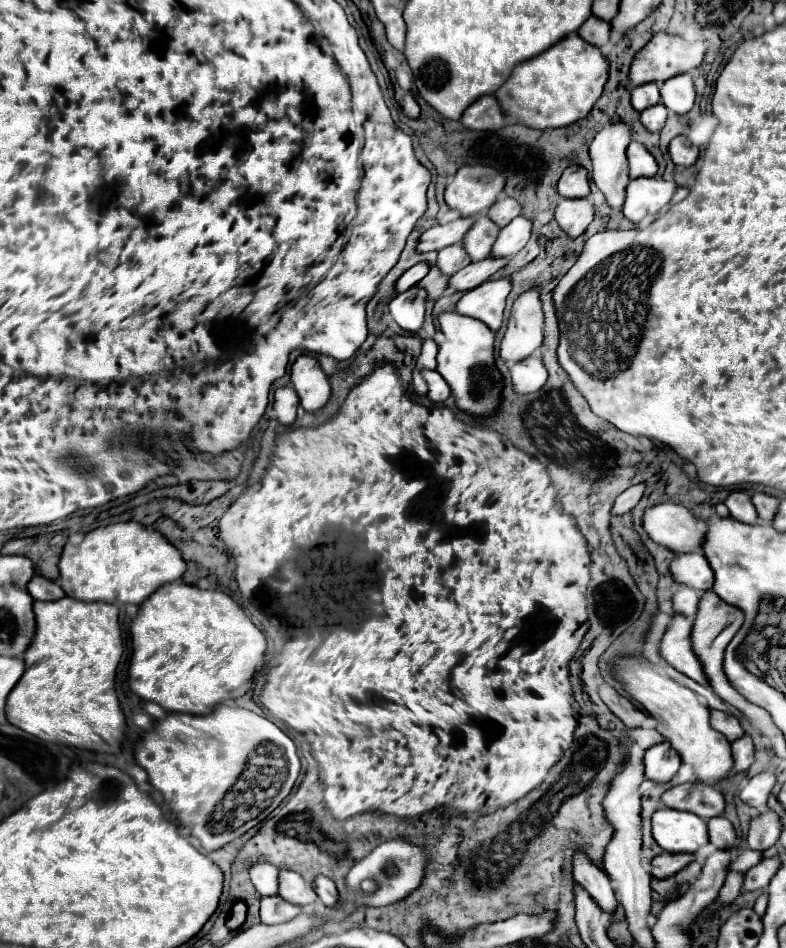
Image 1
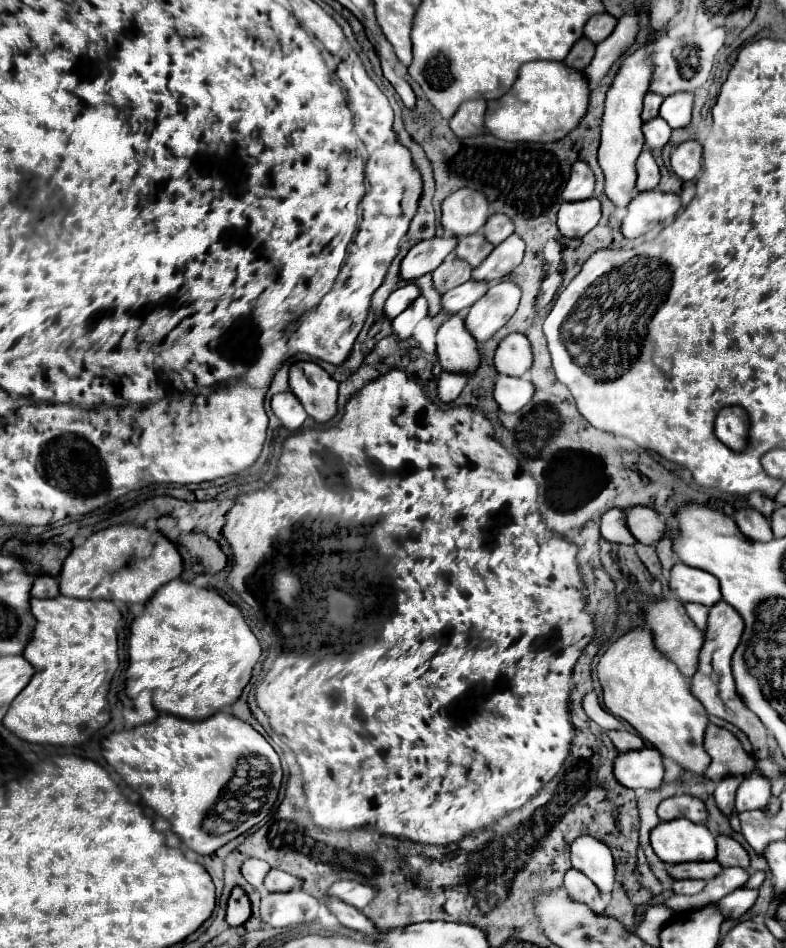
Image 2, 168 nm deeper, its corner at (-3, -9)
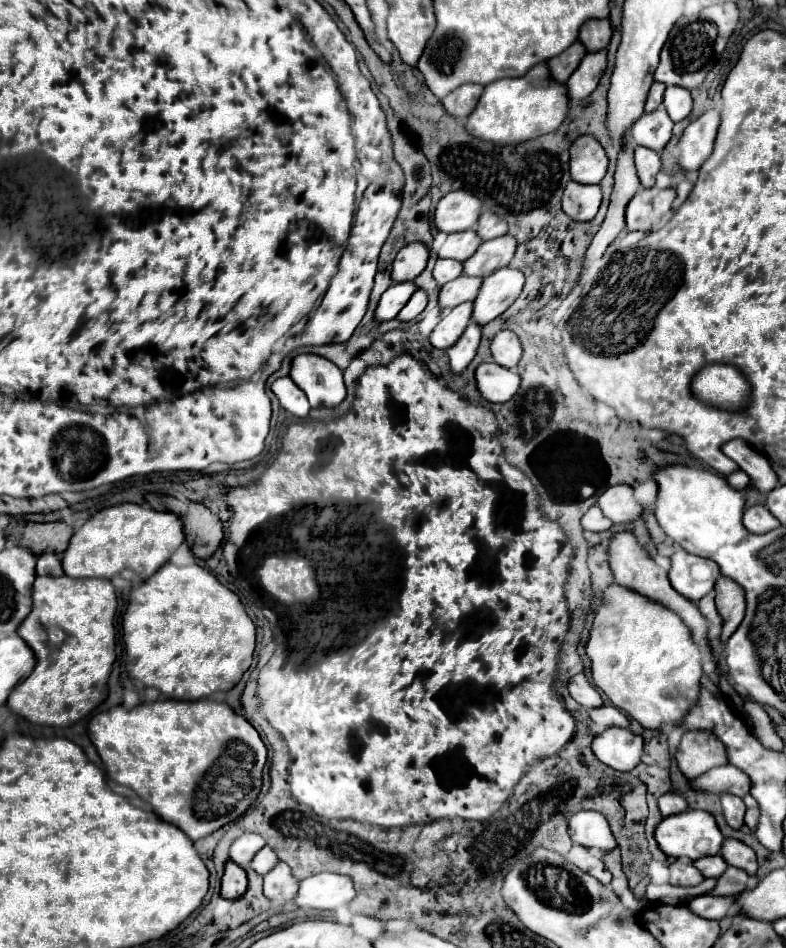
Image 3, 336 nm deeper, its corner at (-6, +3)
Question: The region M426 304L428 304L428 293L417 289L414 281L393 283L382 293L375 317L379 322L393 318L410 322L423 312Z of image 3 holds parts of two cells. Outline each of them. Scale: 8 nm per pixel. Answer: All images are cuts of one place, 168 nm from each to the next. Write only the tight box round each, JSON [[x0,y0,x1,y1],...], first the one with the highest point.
[[375,281,416,322],[397,289,428,322]]

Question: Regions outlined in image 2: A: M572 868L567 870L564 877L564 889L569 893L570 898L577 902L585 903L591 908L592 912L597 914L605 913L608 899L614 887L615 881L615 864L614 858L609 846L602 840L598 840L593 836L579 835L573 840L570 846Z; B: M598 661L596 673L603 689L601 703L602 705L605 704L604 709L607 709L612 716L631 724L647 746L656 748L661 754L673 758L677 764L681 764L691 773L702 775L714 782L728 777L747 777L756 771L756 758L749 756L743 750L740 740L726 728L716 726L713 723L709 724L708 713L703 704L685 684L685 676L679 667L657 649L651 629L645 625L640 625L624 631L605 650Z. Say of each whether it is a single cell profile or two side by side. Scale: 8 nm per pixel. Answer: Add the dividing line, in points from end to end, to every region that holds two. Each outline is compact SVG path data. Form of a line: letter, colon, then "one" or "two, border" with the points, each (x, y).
A: two, border (572, 868), (574, 867), (583, 873), (606, 896)
B: two, border (708, 723), (704, 729), (702, 748), (710, 760), (702, 774)

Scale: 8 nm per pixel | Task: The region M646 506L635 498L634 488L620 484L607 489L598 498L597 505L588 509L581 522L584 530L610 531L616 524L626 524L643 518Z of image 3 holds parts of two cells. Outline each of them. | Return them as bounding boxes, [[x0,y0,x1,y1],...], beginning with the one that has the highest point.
[[597,484,646,524],[581,505,615,532]]

